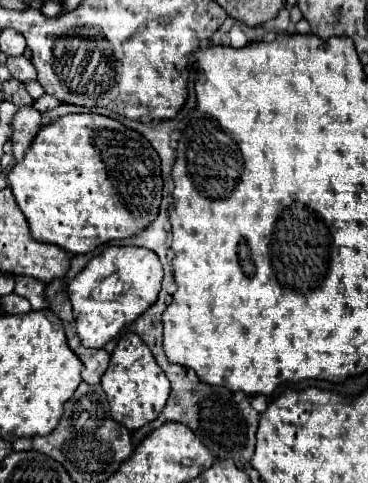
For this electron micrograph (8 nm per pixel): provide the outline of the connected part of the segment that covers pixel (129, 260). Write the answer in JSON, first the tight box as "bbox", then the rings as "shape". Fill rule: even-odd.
{"bbox":[68,246,162,348],"shape":[[[106,246],[68,284],[80,342],[90,348],[102,348],[124,324],[136,320],[158,298],[160,282],[162,264],[154,252],[136,246]]]}

